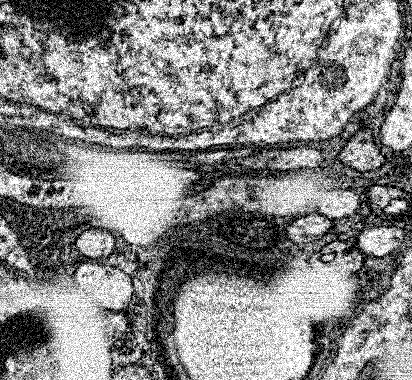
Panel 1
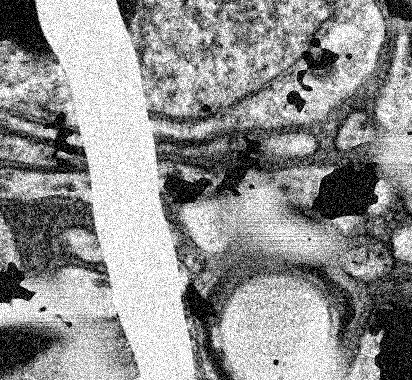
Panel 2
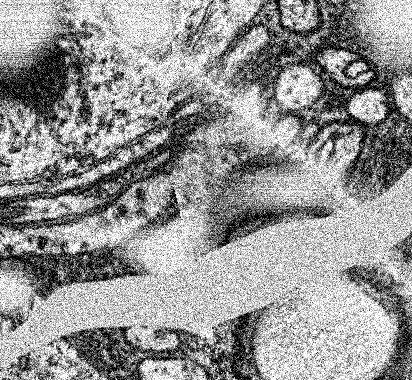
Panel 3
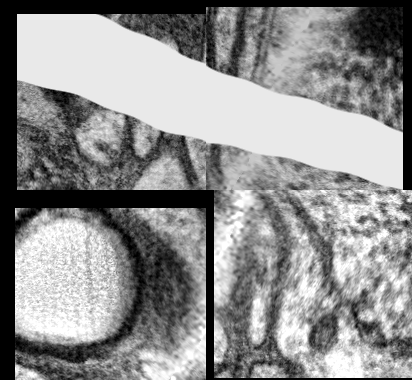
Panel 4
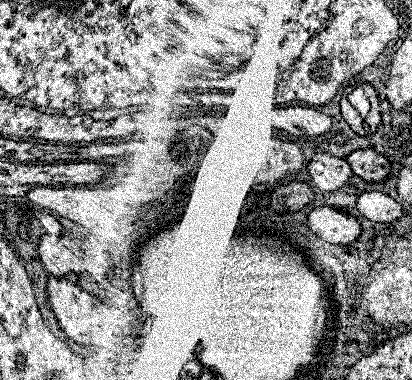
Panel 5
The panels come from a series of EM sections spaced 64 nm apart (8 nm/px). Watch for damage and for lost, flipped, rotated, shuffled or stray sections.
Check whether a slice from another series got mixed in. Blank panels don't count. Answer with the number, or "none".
none

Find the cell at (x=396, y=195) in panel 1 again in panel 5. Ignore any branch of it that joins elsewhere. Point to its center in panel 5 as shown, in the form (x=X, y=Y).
(x=368, y=166)

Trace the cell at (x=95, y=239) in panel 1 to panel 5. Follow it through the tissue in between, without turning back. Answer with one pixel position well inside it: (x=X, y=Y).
(x=56, y=251)

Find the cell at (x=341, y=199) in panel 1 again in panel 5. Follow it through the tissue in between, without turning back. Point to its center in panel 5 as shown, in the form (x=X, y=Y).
(x=327, y=173)

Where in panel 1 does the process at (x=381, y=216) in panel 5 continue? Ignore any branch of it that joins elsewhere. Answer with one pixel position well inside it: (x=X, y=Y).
(x=377, y=241)

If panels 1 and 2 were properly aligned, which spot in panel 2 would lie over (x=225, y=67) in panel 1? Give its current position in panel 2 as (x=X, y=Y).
(x=230, y=47)

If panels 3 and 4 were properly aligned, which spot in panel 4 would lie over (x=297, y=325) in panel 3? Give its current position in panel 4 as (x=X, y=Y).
(x=84, y=266)

